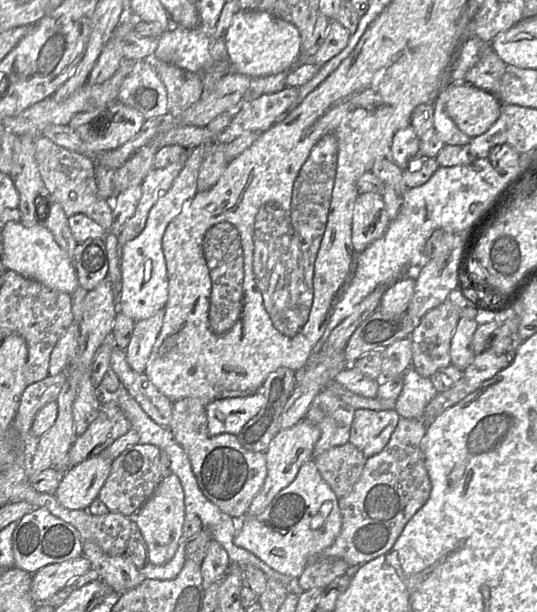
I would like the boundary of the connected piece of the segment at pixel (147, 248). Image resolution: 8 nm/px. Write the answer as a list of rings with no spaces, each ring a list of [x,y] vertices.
[[[215,140],[211,141],[210,143],[201,144],[198,147],[193,148],[192,150],[188,150],[189,151],[188,155],[183,159],[183,168],[180,171],[180,173],[178,174],[178,176],[175,178],[175,180],[173,181],[172,186],[163,196],[161,196],[156,201],[156,203],[150,209],[143,231],[136,238],[127,242],[123,246],[123,248],[121,249],[121,293],[119,296],[119,309],[124,315],[131,318],[134,322],[144,320],[144,319],[148,319],[148,318],[152,317],[153,315],[155,315],[160,310],[164,311],[165,304],[166,304],[167,299],[168,299],[168,274],[167,274],[166,262],[165,262],[165,258],[164,258],[164,254],[163,254],[163,250],[162,250],[162,239],[163,239],[164,233],[166,231],[166,228],[168,227],[170,222],[173,221],[181,213],[181,211],[183,210],[185,205],[197,193],[197,178],[198,178],[199,168],[200,168],[202,160],[203,160],[203,158],[207,152],[208,146],[206,146],[206,145],[210,145],[212,143],[216,143]]]

